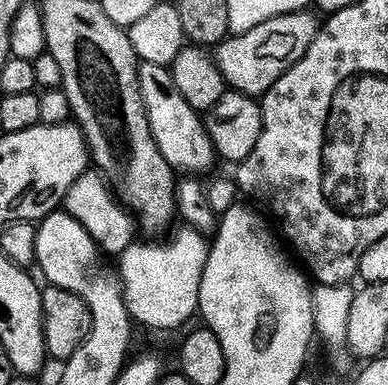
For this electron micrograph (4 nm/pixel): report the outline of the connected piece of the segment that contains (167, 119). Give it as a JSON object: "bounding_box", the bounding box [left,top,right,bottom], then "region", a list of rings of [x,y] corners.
{"bounding_box":[139,63,217,175],"region":[[[142,63],[139,67],[139,90],[149,119],[149,131],[157,143],[157,151],[165,155],[171,168],[183,175],[203,175],[214,167],[217,154],[207,134],[204,118],[177,91],[166,65]]]}

